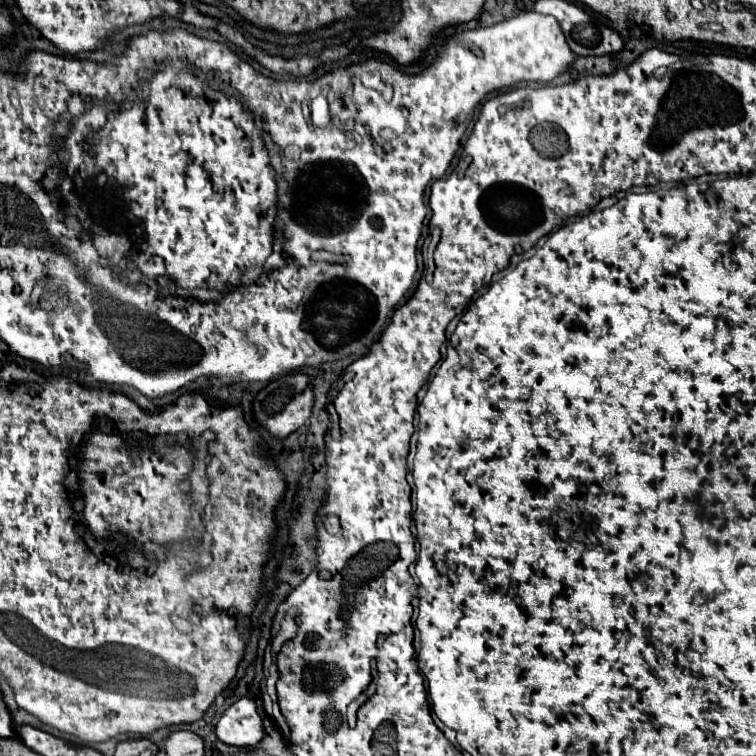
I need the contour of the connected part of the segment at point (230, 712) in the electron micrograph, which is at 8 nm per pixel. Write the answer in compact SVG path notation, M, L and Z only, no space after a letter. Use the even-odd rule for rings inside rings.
M242 697L230 705L216 725L216 735L222 743L236 747L252 747L260 743L264 737L264 725L256 711L256 703Z

